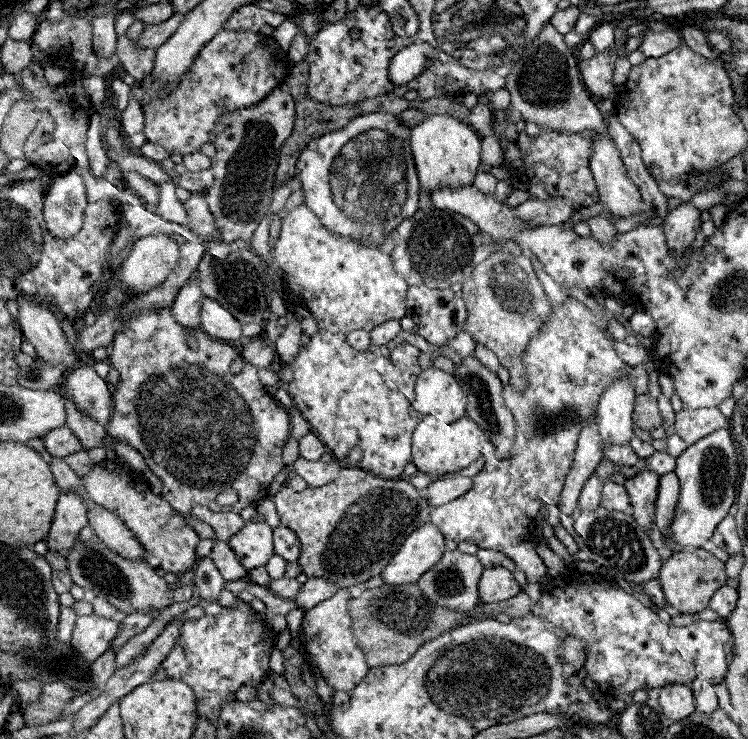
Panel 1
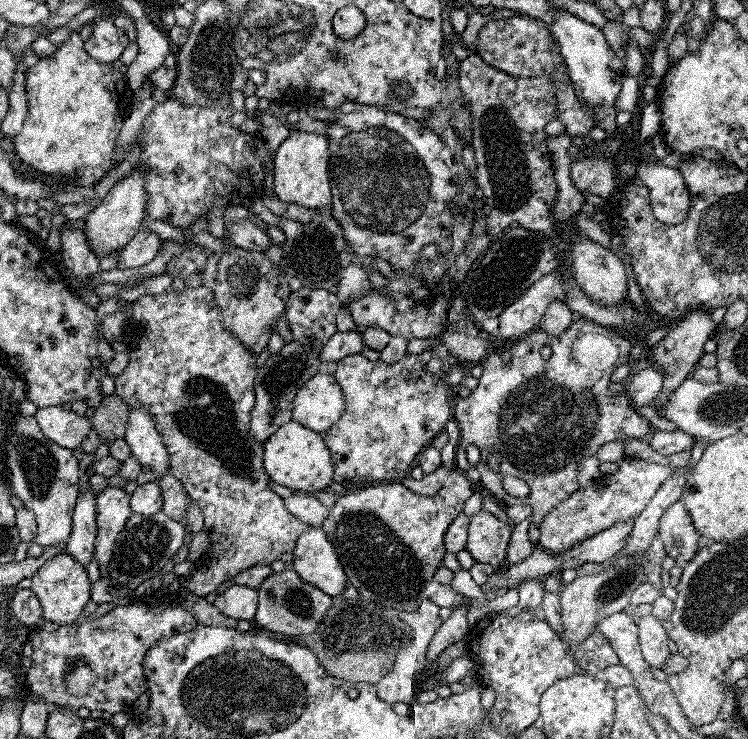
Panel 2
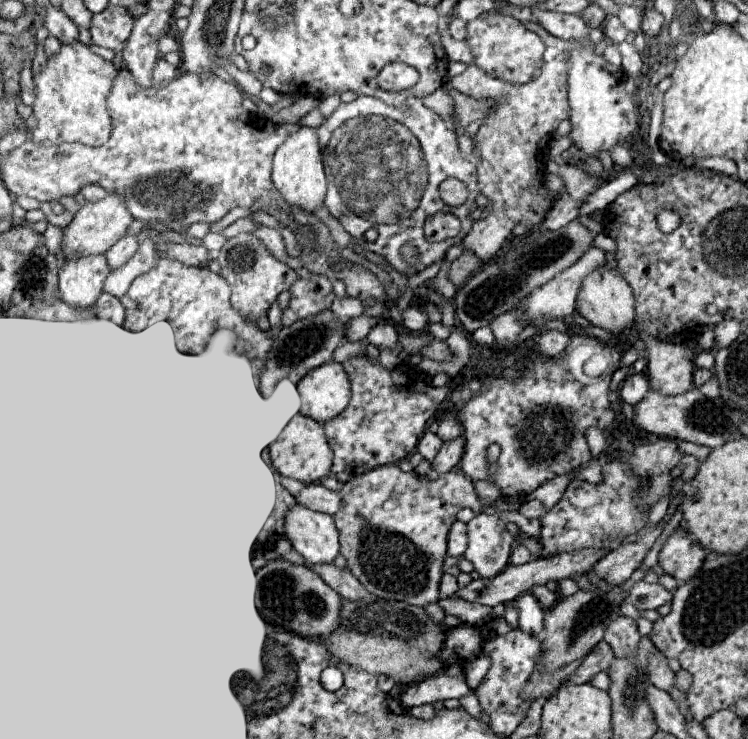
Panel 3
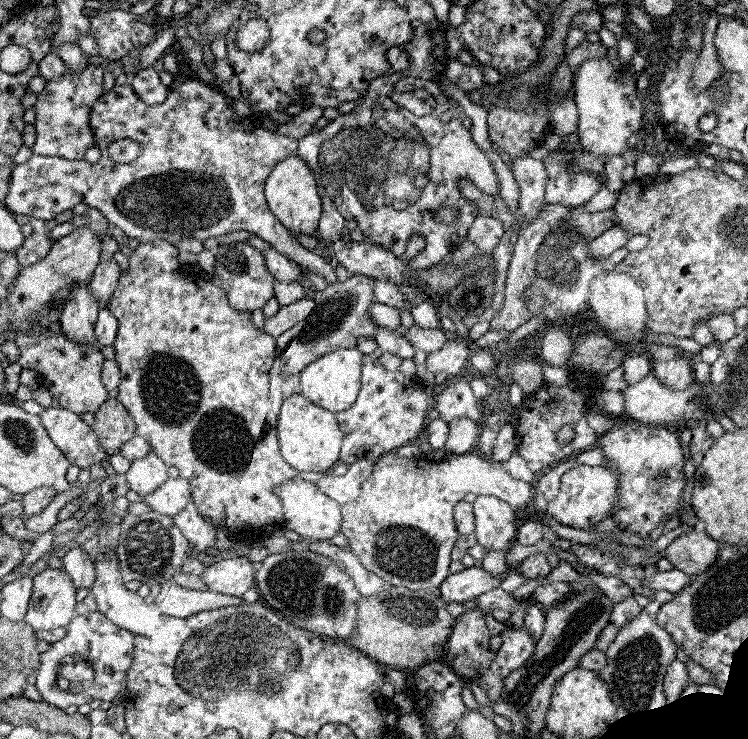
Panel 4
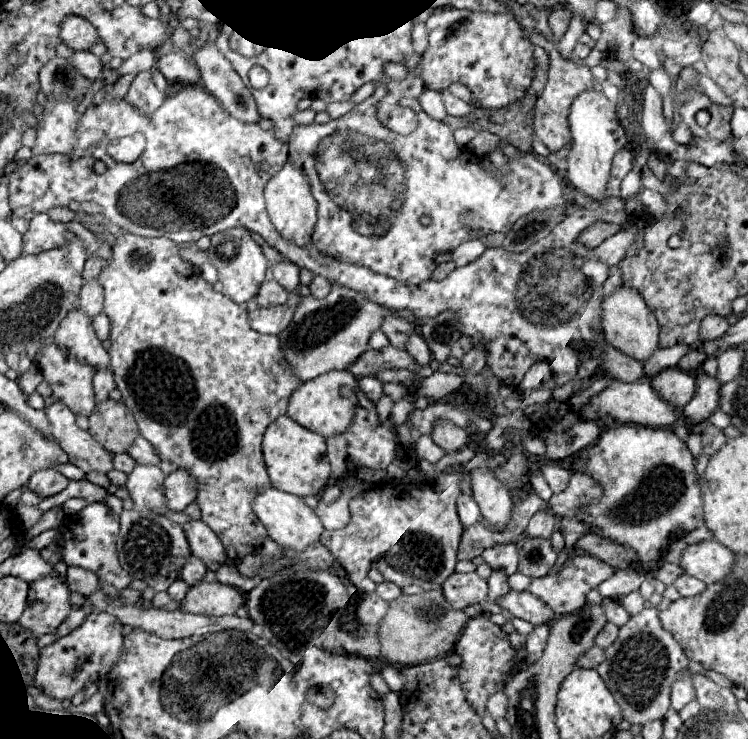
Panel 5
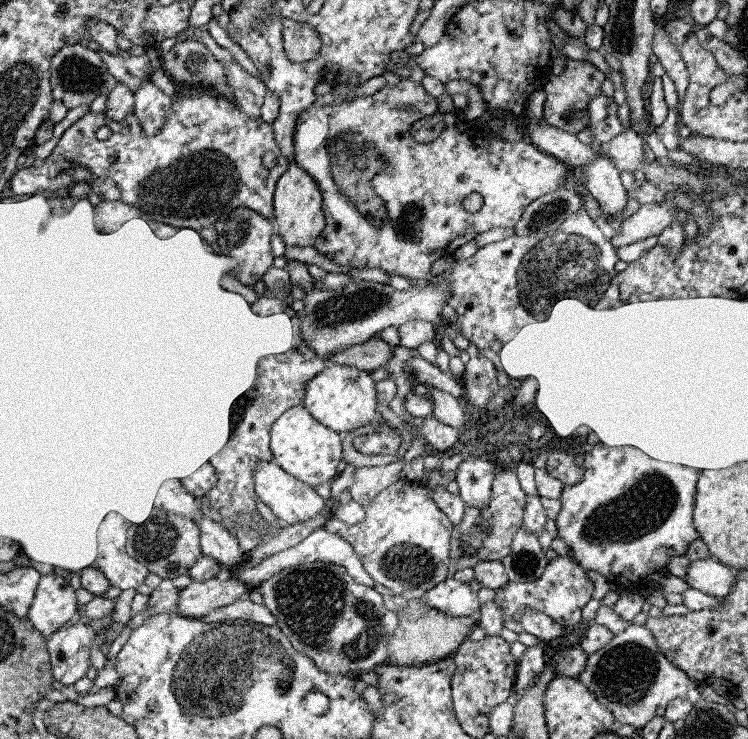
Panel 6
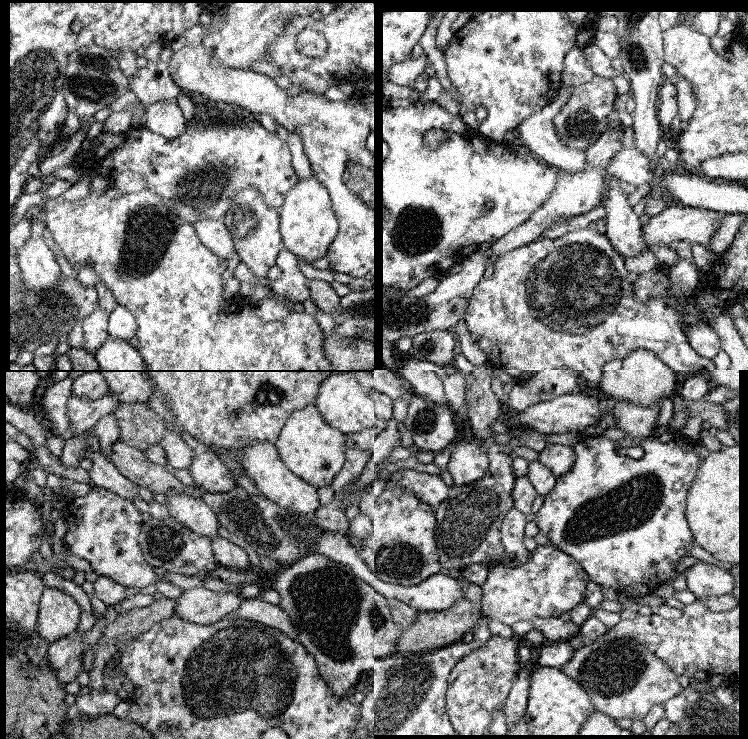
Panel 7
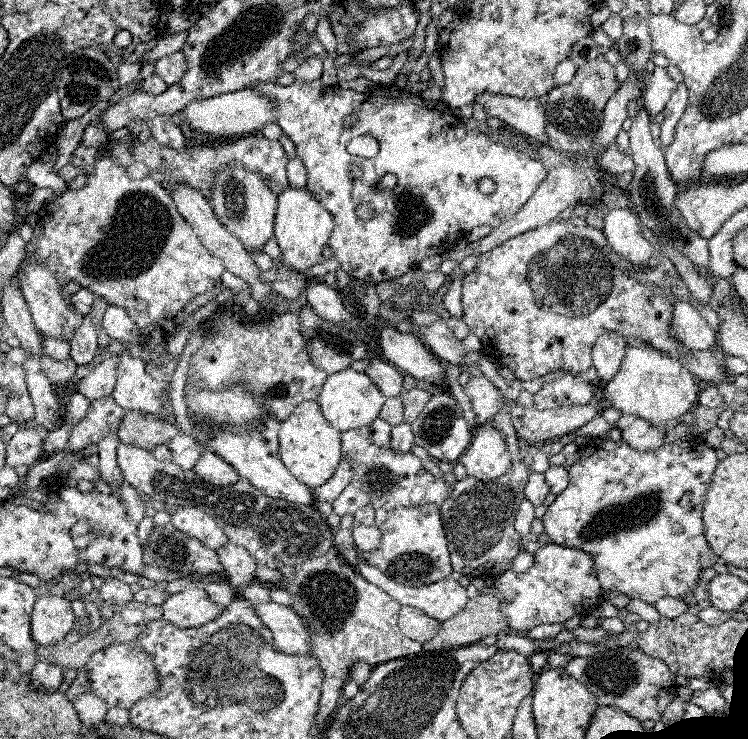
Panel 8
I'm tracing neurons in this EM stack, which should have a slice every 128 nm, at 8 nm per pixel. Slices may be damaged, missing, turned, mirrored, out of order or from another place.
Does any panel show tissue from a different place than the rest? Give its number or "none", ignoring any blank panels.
none

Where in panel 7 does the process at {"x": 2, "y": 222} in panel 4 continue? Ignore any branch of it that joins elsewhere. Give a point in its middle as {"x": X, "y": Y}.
{"x": 39, "y": 267}

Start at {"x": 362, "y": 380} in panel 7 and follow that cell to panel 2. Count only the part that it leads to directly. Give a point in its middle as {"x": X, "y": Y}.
{"x": 321, "y": 405}

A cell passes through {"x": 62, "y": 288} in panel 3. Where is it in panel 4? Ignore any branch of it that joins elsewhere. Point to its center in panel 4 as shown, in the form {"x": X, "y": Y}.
{"x": 79, "y": 319}

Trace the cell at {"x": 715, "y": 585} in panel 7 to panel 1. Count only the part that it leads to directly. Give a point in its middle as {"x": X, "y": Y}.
{"x": 70, "y": 516}

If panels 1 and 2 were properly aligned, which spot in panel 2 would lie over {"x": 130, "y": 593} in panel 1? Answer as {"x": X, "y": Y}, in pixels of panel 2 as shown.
{"x": 610, "y": 588}

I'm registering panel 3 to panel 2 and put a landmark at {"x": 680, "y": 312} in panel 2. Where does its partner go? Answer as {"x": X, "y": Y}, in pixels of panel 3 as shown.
{"x": 680, "y": 323}

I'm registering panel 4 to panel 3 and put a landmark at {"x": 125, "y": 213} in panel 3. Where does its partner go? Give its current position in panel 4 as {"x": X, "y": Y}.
{"x": 120, "y": 225}

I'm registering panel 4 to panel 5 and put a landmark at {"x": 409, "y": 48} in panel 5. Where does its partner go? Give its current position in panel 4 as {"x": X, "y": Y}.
{"x": 423, "y": 26}

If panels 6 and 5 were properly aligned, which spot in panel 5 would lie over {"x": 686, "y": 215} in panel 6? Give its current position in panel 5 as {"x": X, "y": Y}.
{"x": 695, "y": 205}

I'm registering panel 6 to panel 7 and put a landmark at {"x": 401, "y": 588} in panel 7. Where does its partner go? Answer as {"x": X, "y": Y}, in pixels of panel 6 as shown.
{"x": 410, "y": 593}

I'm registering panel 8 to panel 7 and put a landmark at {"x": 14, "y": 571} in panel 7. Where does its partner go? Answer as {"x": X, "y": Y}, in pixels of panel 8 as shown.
{"x": 9, "y": 569}

